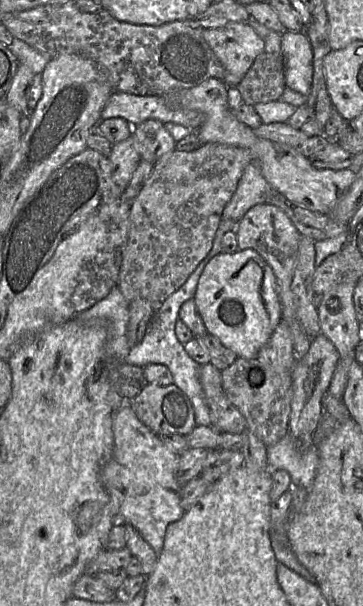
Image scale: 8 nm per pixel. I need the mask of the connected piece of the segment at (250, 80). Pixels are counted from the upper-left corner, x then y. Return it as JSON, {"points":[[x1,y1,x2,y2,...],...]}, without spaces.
{"points":[[252,16,248,18,247,24,262,38,264,49,236,87,243,102,249,105,278,101,286,88,282,33,267,28]]}

